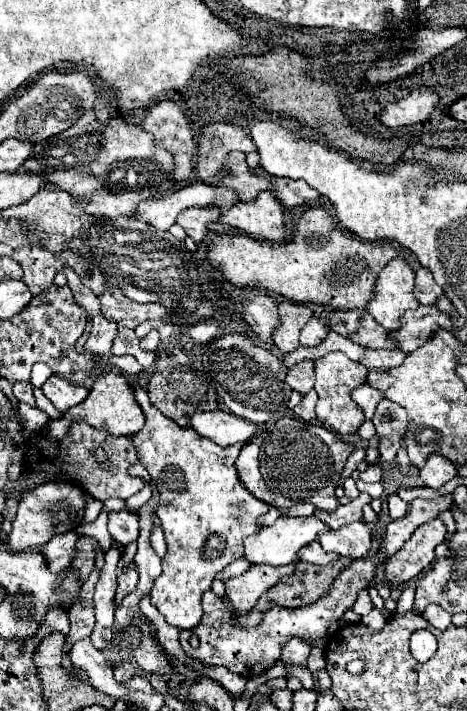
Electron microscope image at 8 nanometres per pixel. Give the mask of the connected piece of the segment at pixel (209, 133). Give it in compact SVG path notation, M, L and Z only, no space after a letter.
M211 123L203 127L197 151L197 173L205 183L217 183L219 175L227 175L227 155L229 151L239 149L243 153L255 151L251 137L237 125L229 123Z

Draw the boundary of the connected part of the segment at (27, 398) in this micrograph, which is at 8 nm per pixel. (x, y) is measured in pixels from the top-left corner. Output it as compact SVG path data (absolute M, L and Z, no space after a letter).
M17 381L13 385L13 395L17 401L23 401L23 403L29 403L29 405L35 405L35 397L33 397L33 385L29 381Z

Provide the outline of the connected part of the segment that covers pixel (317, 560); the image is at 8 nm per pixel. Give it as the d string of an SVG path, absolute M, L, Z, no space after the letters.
M311 543L311 547L303 547L303 551L299 551L299 559L313 563L313 565L329 565L329 563L335 563L339 555L323 551L319 543Z

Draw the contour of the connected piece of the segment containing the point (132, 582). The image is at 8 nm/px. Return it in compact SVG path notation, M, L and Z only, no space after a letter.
M127 571L127 573L119 575L119 587L117 587L117 595L115 595L117 603L121 603L121 599L135 589L137 579L139 579L139 575L135 571Z

